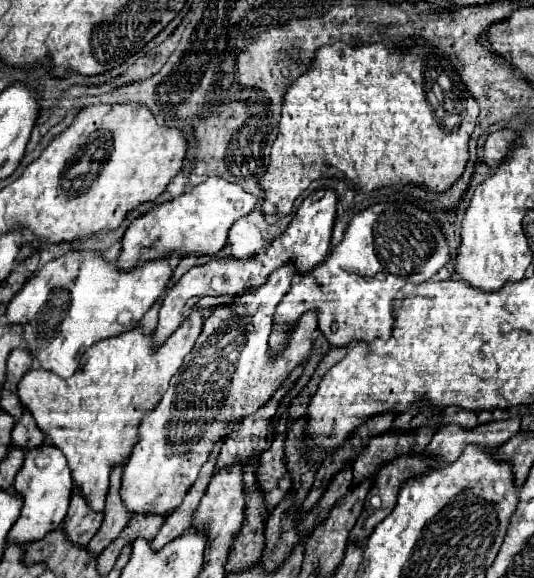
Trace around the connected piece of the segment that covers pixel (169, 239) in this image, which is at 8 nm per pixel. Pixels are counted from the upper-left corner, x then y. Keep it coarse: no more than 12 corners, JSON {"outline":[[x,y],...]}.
{"outline":[[210,178],[136,218],[118,270],[224,248],[256,198]]}

